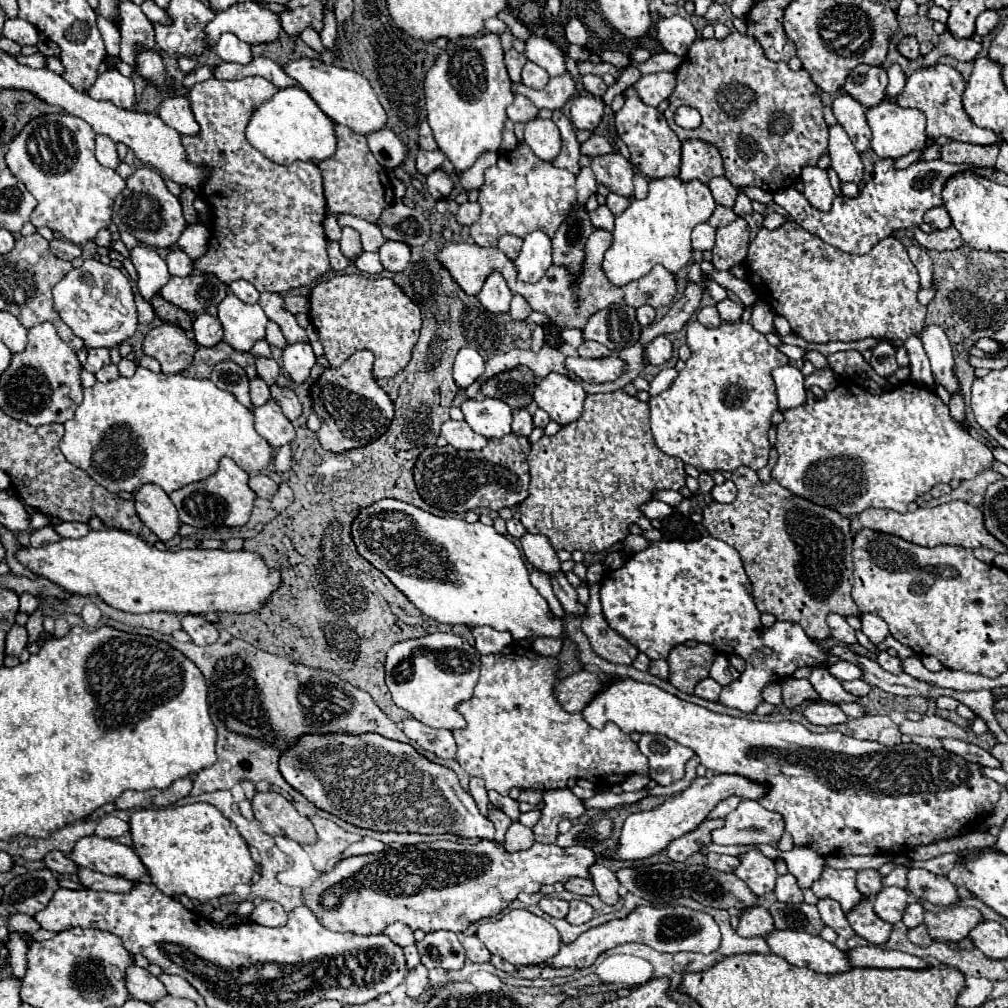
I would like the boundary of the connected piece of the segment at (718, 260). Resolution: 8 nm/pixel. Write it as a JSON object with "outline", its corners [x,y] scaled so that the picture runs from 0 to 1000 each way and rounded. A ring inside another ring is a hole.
{"outline":[[[730,216],[722,224],[714,224],[710,232],[710,242],[706,246],[706,262],[710,268],[722,268],[730,262],[736,262],[740,256],[744,240],[744,226],[738,216]],[[734,230],[734,234],[730,232]]]}

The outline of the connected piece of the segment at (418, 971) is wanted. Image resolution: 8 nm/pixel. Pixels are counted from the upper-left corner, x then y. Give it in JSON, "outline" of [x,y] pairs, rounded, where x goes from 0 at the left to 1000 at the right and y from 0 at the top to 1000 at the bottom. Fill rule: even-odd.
{"outline":[[[415,956],[403,968],[403,984],[405,984],[405,988],[415,990],[423,980],[425,980],[425,962],[419,956]]]}

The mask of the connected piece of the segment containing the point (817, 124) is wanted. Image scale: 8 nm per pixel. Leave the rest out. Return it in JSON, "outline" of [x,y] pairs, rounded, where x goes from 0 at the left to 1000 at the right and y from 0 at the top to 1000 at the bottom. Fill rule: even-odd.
{"outline":[[[726,32],[726,34],[722,34],[718,40],[710,40],[710,38],[698,40],[698,38],[692,38],[692,40],[685,46],[683,54],[679,56],[677,63],[675,63],[673,69],[671,69],[671,87],[669,87],[669,91],[665,93],[663,101],[665,101],[665,103],[663,103],[663,107],[659,109],[659,115],[661,115],[663,125],[671,131],[671,135],[673,135],[677,141],[679,141],[679,139],[698,139],[698,141],[710,145],[712,151],[714,151],[714,155],[716,155],[716,161],[718,161],[718,175],[720,175],[720,177],[724,179],[724,183],[730,185],[730,187],[752,185],[752,187],[756,187],[756,188],[760,188],[760,190],[764,190],[764,192],[768,192],[768,190],[772,190],[772,188],[778,188],[778,187],[784,187],[784,185],[788,185],[788,183],[792,181],[794,171],[796,171],[798,165],[810,165],[812,157],[821,151],[821,125],[819,125],[819,121],[817,121],[815,99],[813,99],[813,95],[812,95],[812,87],[808,85],[804,73],[800,73],[800,69],[788,71],[788,69],[782,67],[780,62],[764,62],[764,60],[756,54],[756,46],[752,46],[752,42],[748,42],[748,38],[744,38],[744,36],[740,36],[740,34],[734,34],[734,32]],[[673,105],[687,105],[687,107],[690,107],[690,109],[694,111],[694,115],[696,115],[696,123],[694,123],[690,129],[679,129],[679,127],[675,127],[675,125],[669,121],[669,109],[671,109]]]}

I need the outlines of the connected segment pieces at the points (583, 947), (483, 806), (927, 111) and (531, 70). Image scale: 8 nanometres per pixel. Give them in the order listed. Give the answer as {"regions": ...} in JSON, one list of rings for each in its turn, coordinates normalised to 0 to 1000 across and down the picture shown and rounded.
{"regions":[[[[633,899],[633,903],[629,903],[629,907],[617,911],[617,913],[607,913],[601,915],[597,919],[585,921],[579,927],[575,927],[569,935],[560,937],[556,940],[556,944],[544,954],[546,960],[581,960],[587,958],[589,952],[613,938],[613,937],[621,937],[621,935],[637,935],[647,938],[649,942],[655,944],[696,944],[696,946],[704,946],[708,942],[712,942],[714,938],[714,923],[712,917],[698,905],[690,905],[679,899],[661,899],[661,901],[651,901],[651,899]]],[[[466,772],[466,782],[464,786],[468,788],[470,796],[474,798],[476,806],[478,808],[484,808],[484,790],[482,790],[482,782],[480,782],[480,776],[476,772]]],[[[929,63],[925,67],[911,67],[899,81],[895,93],[891,95],[891,105],[895,107],[911,107],[919,115],[919,133],[923,137],[938,135],[942,139],[970,143],[970,145],[984,145],[990,141],[990,135],[980,129],[972,127],[964,121],[964,117],[954,107],[954,91],[956,91],[956,79],[952,71],[938,63]]],[[[522,62],[520,67],[518,67],[518,83],[526,85],[526,87],[532,87],[532,89],[538,89],[538,85],[542,85],[544,81],[544,71],[540,67],[536,67],[534,63],[530,62]]]]}

